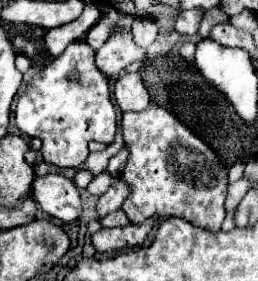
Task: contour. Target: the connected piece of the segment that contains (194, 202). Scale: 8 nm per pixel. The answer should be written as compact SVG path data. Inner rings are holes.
M150 105L140 113L122 113L122 133L130 151L128 163L120 175L130 187L122 209L130 223L138 225L152 217L180 217L190 221L192 207L192 225L218 233L224 221L224 199L228 193L228 177L224 179L228 169L222 165L220 157L216 159L216 153L200 137L158 105ZM208 175L212 175L212 181L208 181Z

